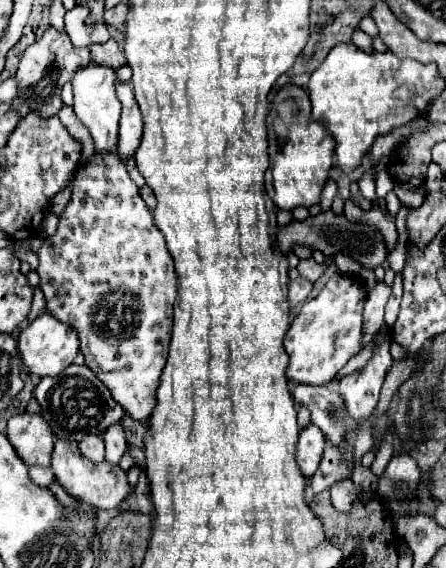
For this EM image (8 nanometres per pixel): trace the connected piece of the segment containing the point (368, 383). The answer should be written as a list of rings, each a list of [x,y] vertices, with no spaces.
[[[382,327],[378,333],[378,345],[364,367],[340,379],[338,391],[342,393],[346,407],[352,417],[370,417],[378,405],[378,393],[384,383],[384,375],[392,365],[388,329]]]

